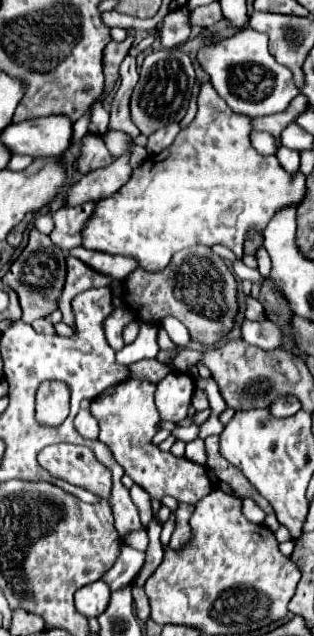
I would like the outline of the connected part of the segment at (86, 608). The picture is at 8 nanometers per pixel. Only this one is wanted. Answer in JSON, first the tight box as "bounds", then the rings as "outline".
{"bounds":[76,580,110,616],"outline":[[[102,580],[92,582],[76,592],[76,610],[84,616],[100,616],[110,602],[110,586]]]}

